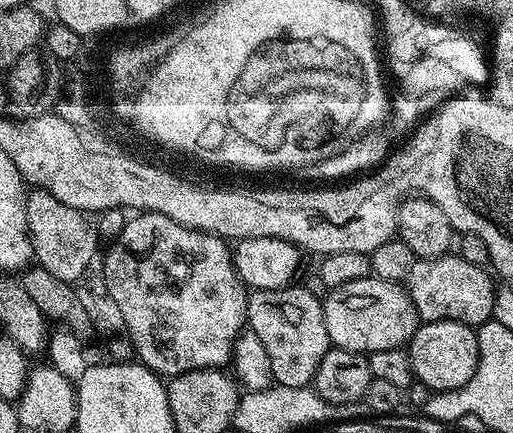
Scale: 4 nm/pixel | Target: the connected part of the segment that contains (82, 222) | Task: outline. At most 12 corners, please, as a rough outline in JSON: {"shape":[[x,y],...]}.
{"shape":[[47,191],[27,196],[34,262],[72,285],[97,227]]}

